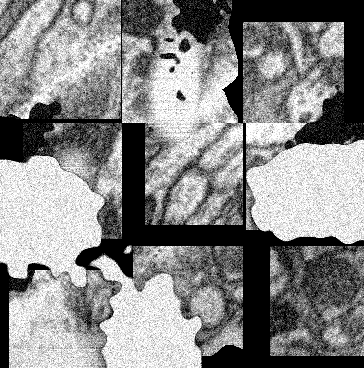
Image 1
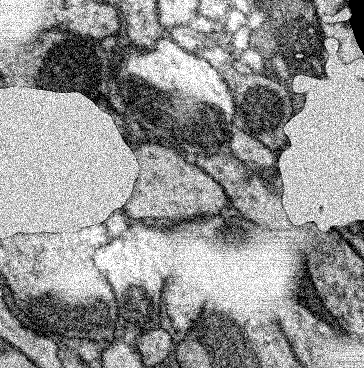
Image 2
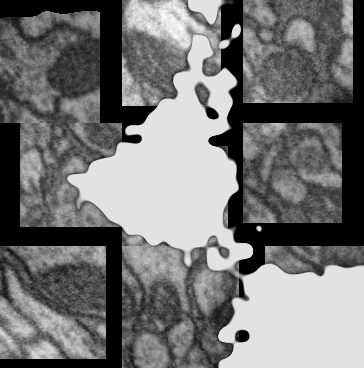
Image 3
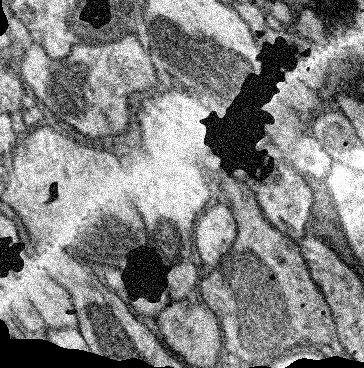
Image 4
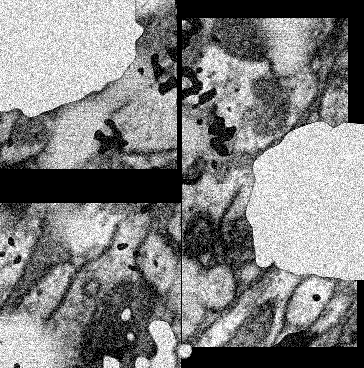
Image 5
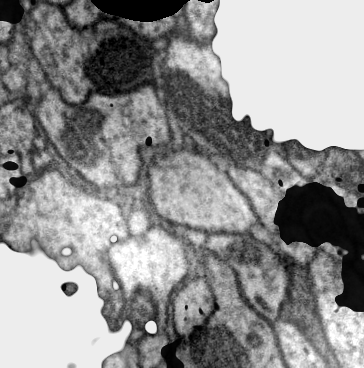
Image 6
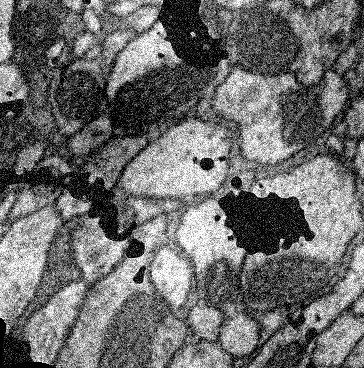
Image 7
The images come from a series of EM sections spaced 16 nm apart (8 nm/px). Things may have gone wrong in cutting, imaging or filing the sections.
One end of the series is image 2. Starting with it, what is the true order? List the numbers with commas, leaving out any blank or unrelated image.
2, 7, 4, 6, 5, 3, 1

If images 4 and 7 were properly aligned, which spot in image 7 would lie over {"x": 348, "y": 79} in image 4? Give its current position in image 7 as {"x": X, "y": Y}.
{"x": 35, "y": 124}

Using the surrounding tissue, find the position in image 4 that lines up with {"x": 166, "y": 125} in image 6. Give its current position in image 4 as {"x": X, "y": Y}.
{"x": 153, "y": 70}

